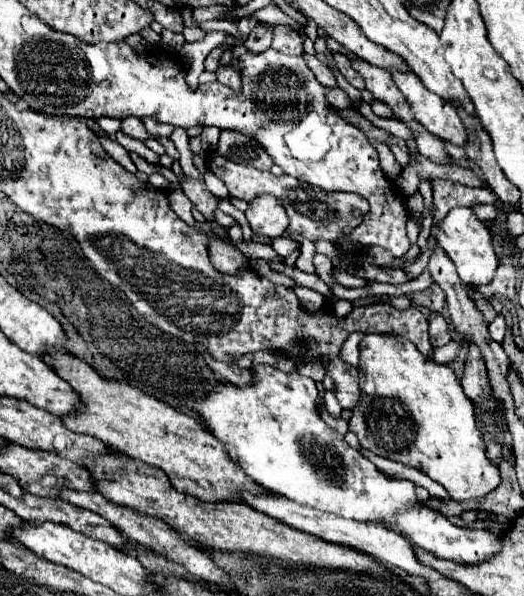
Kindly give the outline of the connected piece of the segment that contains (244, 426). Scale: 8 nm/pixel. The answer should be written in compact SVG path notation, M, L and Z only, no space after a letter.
M256 367L254 371L254 385L218 385L212 393L198 401L198 413L206 419L206 427L210 429L210 433L214 433L226 445L230 457L238 461L244 473L256 483L296 503L334 513L344 519L354 519L362 523L374 521L392 527L412 545L430 551L438 559L448 559L458 565L480 565L486 559L492 559L492 555L500 553L502 539L498 533L488 529L468 529L452 525L448 517L416 497L416 485L412 481L388 477L360 451L352 449L340 433L330 429L314 409L318 389L310 377L304 377L300 373L282 373L272 367Z

